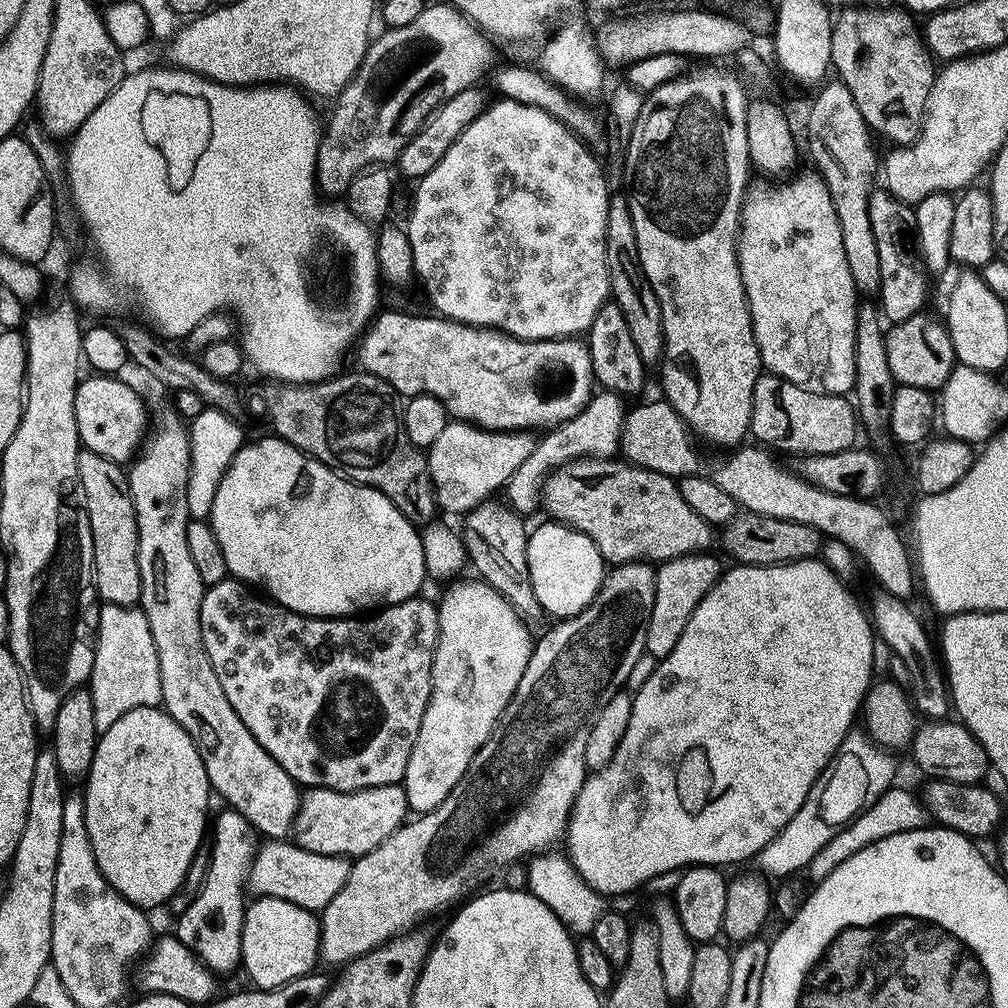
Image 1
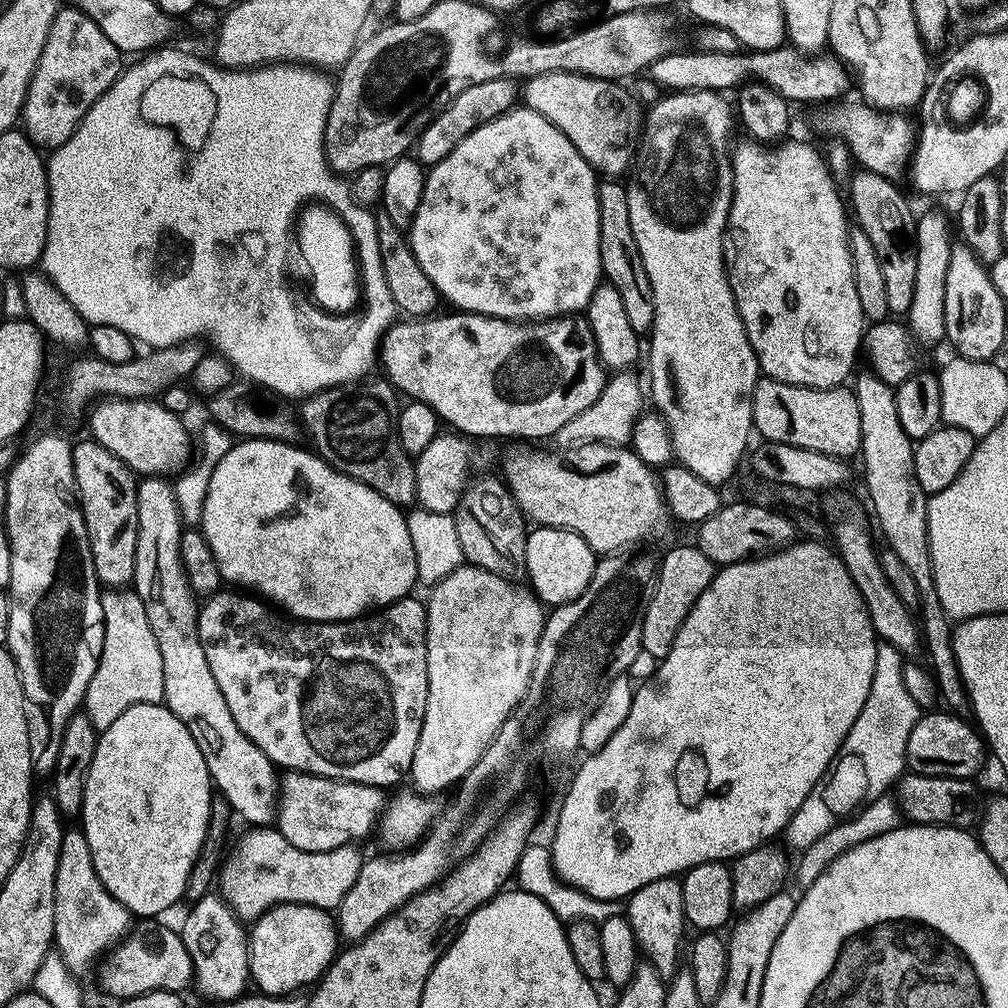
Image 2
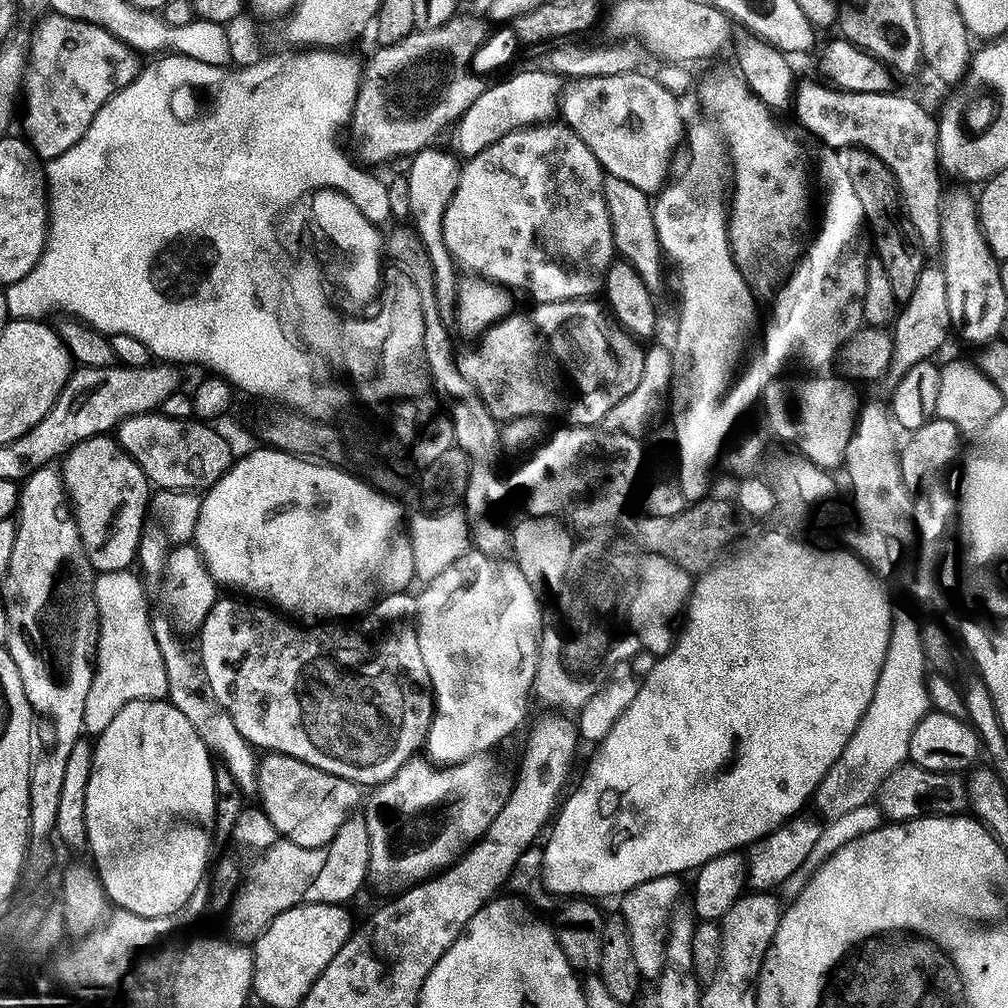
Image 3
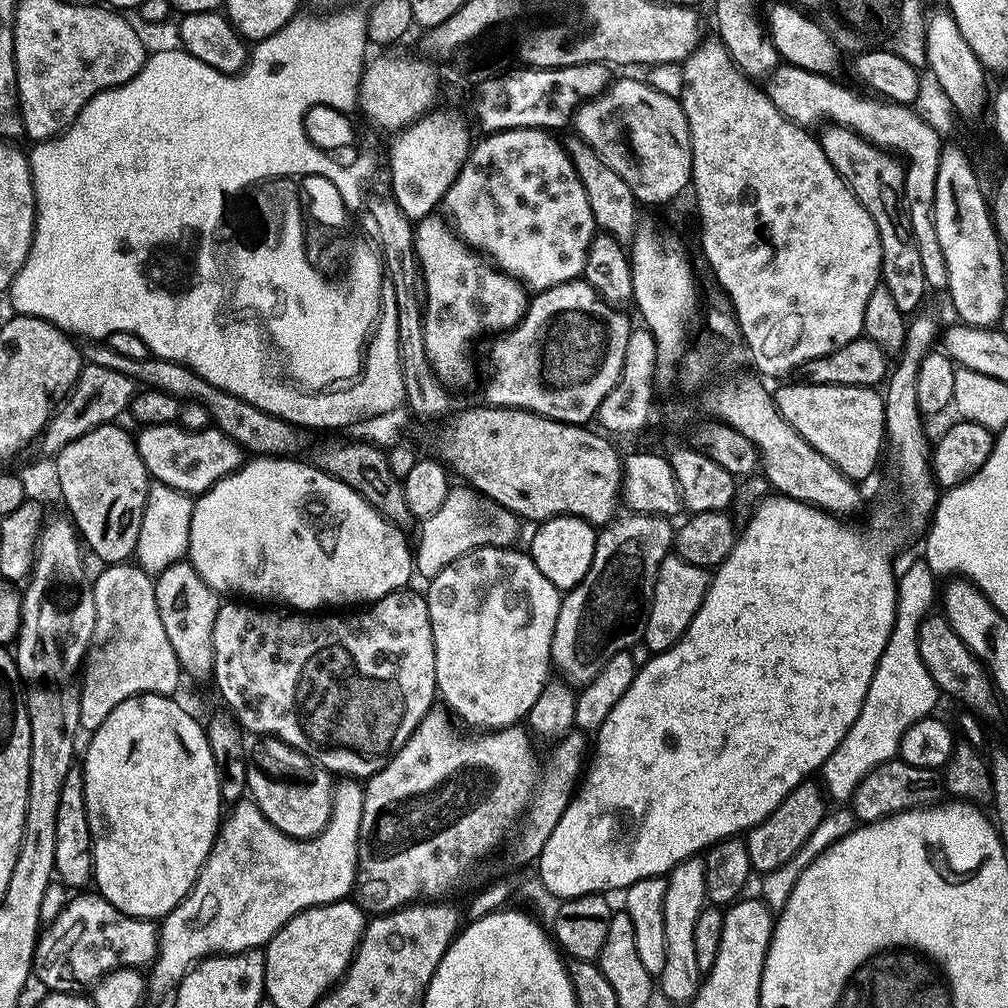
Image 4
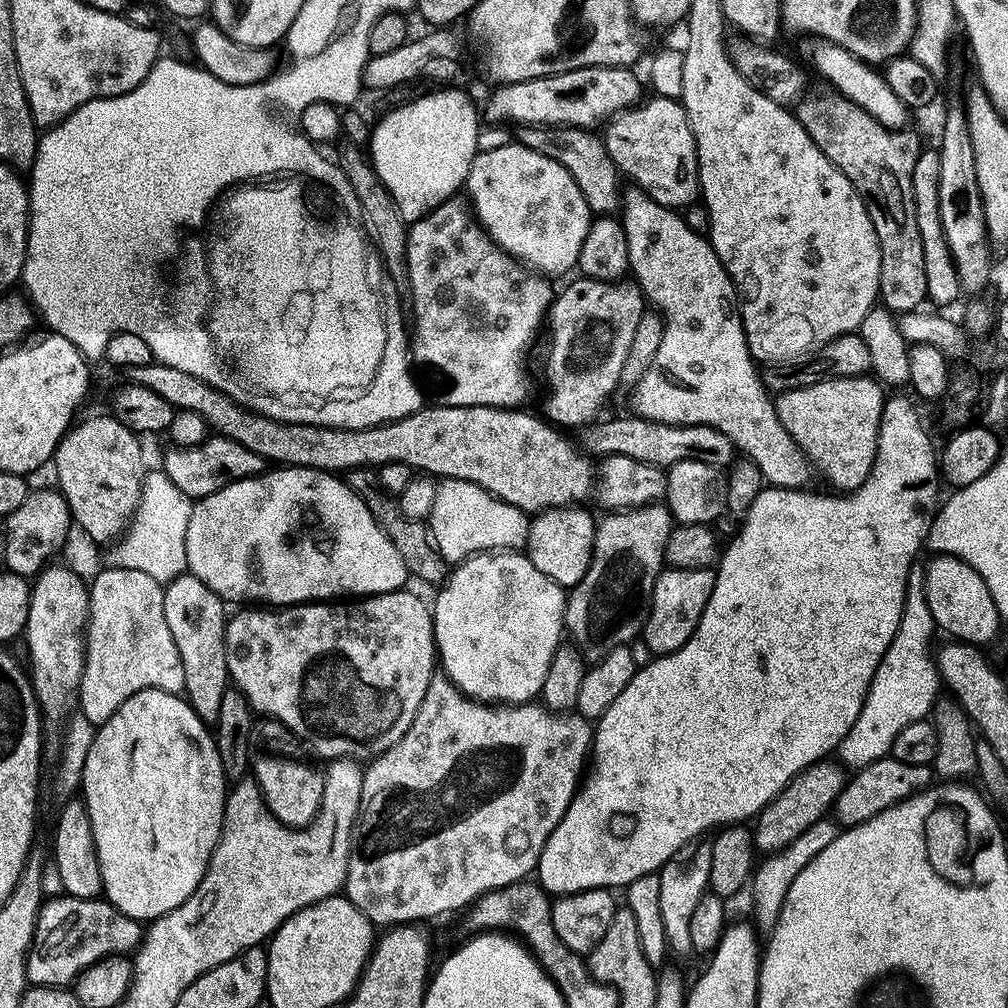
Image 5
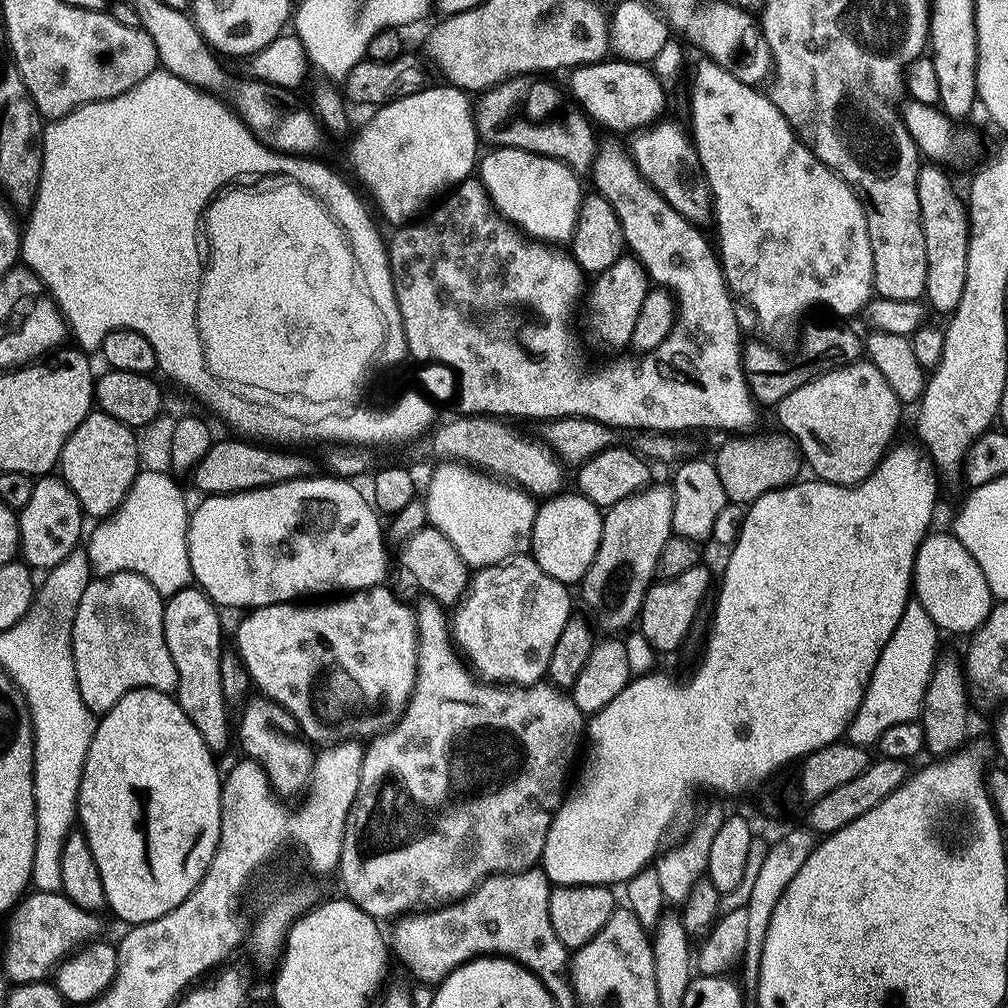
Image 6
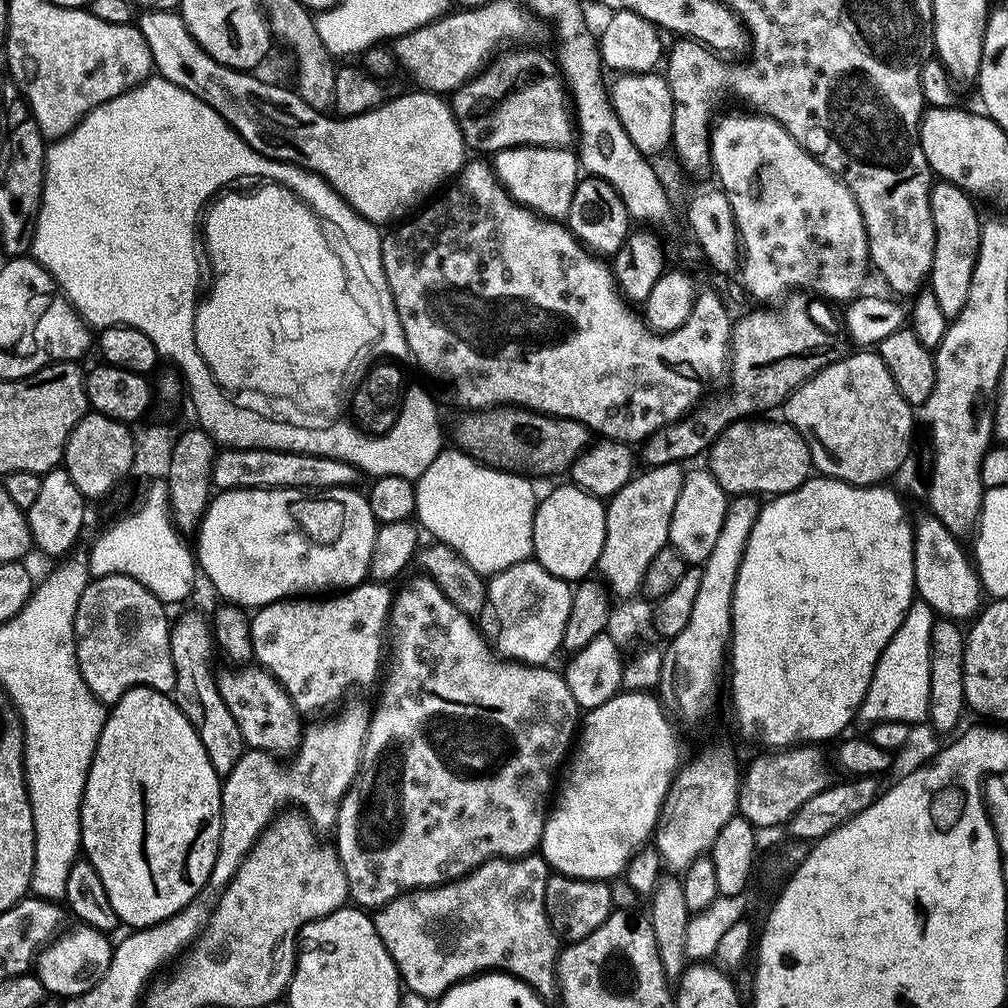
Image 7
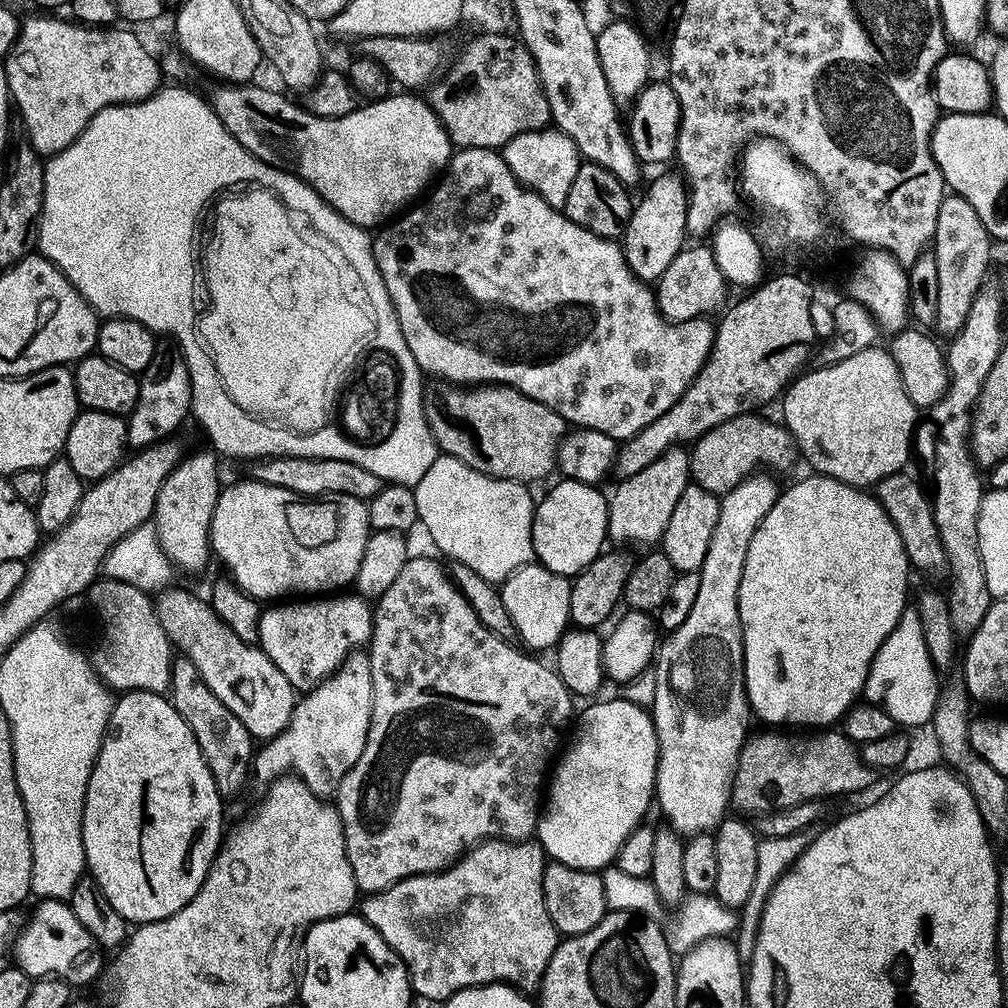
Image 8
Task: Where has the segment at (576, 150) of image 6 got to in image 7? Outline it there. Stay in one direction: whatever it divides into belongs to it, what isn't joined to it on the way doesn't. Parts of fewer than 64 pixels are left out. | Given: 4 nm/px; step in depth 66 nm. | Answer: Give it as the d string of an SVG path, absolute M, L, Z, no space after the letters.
M528 46L501 51L479 76L467 80L461 88L451 93L452 112L460 124L465 145L469 149L477 148L480 151L477 153L495 154L504 148L571 149L577 139L570 96L563 79L554 71L553 61L524 47Z

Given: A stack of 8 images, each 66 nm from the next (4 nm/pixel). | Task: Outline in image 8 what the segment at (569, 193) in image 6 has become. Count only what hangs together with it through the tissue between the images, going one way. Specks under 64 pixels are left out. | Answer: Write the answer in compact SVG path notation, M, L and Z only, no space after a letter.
M552 126L539 132L523 132L504 144L502 155L506 166L525 188L537 192L550 207L563 209L566 194L570 194L570 182L574 182L574 174L578 174L582 163L580 151L565 132Z

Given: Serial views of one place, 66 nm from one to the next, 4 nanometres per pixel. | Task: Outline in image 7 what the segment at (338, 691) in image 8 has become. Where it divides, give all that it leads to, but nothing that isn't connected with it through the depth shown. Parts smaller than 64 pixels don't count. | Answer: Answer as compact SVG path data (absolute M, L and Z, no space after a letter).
M362 704L343 705L344 710L333 720L324 720L321 724L308 724L303 729L299 748L291 757L292 765L289 768L280 768L281 762L275 755L262 752L256 748L244 750L234 768L223 777L220 785L220 853L216 855L214 870L208 879L208 888L222 890L234 878L238 866L244 860L244 855L255 846L264 829L276 819L278 813L285 807L287 800L300 800L299 807L305 816L312 822L313 828L321 833L331 833L336 827L338 810L346 790L354 782L360 769L364 743L368 733L370 710Z

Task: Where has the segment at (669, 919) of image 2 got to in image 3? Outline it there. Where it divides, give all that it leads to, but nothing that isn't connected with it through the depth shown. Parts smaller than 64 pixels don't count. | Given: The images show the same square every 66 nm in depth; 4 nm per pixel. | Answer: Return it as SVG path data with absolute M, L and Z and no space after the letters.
M663 876L650 878L650 882L638 882L630 891L619 897L618 915L626 922L626 930L630 934L630 948L634 950L634 962L638 962L638 970L645 981L655 982L666 966L666 940L672 912L681 903L680 876Z

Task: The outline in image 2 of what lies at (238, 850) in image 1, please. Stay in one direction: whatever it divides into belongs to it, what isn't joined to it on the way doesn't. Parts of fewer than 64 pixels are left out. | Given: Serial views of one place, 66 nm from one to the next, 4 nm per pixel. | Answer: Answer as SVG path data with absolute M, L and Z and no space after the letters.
M219 894L202 897L189 907L188 917L178 931L192 959L194 988L208 1000L237 1000L250 984L248 970L249 933L239 916Z

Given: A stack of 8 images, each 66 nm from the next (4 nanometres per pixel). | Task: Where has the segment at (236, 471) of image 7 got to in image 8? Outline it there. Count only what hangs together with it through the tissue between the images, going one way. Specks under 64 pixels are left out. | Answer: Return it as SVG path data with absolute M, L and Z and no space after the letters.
M286 456L266 459L257 459L251 463L249 477L262 481L263 484L288 489L300 496L320 498L325 494L330 496L357 496L371 497L376 490L379 480L376 475L370 474L364 467L342 459L306 459L304 456Z

